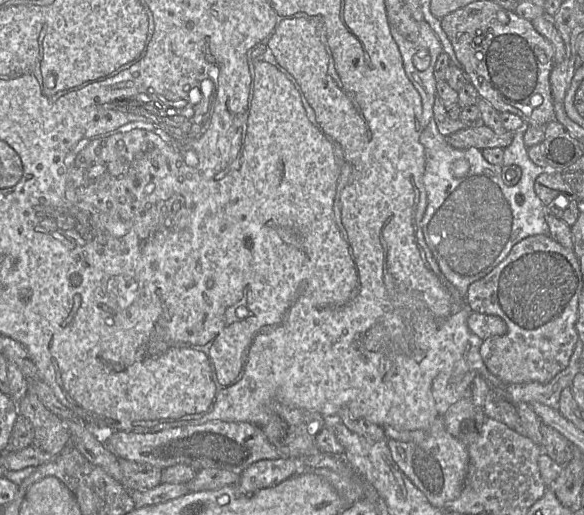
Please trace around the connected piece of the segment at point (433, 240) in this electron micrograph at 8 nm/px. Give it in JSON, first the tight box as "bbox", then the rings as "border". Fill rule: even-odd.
{"bbox":[390,20,549,297],"border":[[[423,20],[420,24],[420,35],[415,42],[405,39],[394,27],[390,32],[397,43],[405,69],[405,73],[416,88],[422,100],[422,132],[420,143],[425,148],[425,171],[423,185],[427,192],[427,208],[422,219],[422,230],[425,242],[431,250],[444,276],[457,288],[464,297],[468,287],[473,282],[490,273],[509,254],[512,247],[529,236],[549,235],[546,221],[546,206],[537,196],[534,183],[536,178],[548,171],[548,168],[537,166],[528,156],[528,148],[524,143],[526,124],[513,132],[511,144],[504,149],[503,160],[498,165],[490,164],[476,147],[456,149],[440,134],[434,114],[433,106],[437,98],[434,69],[439,55],[444,51],[442,44],[429,23]],[[421,49],[428,49],[431,57],[427,69],[420,71],[413,64],[413,56]]]}

